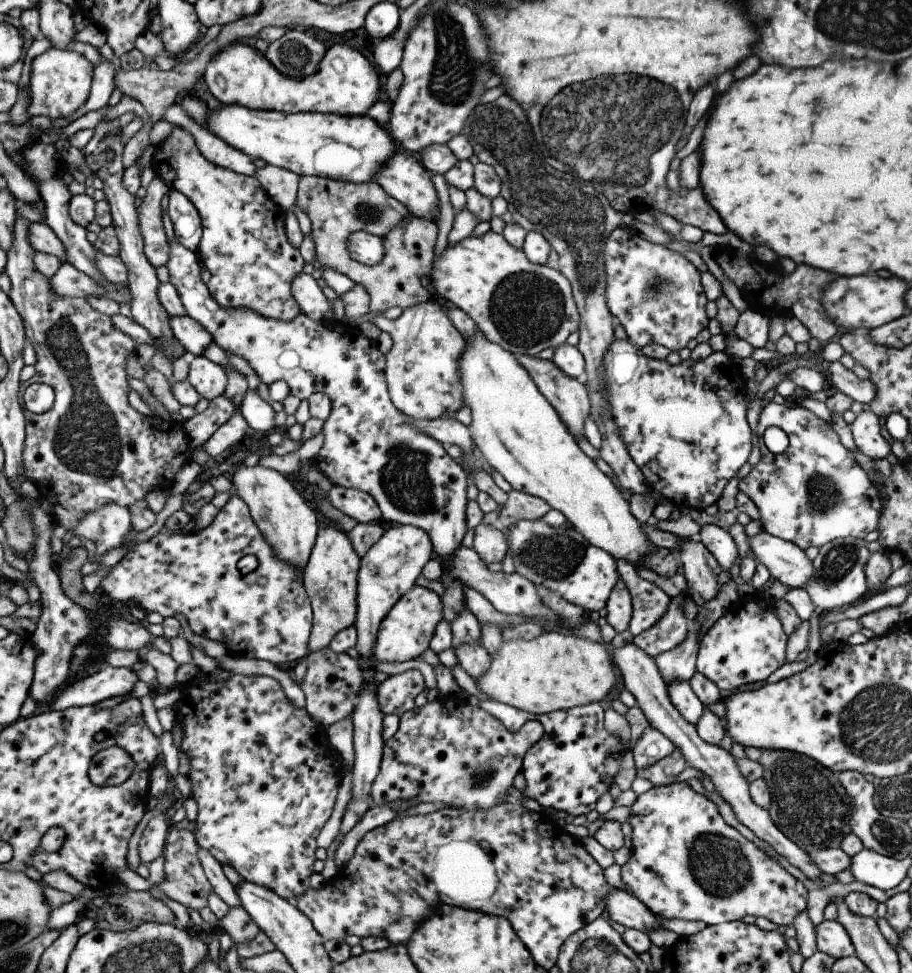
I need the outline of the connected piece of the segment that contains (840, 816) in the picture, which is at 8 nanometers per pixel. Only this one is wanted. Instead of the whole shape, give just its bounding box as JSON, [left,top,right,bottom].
[758,750,851,858]

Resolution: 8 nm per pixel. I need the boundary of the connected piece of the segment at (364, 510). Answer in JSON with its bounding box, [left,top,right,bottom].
[326,485,382,524]

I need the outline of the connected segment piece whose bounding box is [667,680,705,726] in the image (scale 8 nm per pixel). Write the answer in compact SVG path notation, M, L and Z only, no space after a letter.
M676 680L676 682L668 684L667 692L672 705L680 712L682 718L695 726L702 718L705 705L694 694L689 682Z

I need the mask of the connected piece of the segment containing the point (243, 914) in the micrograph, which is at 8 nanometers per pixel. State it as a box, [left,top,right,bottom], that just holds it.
[217,906,261,945]

